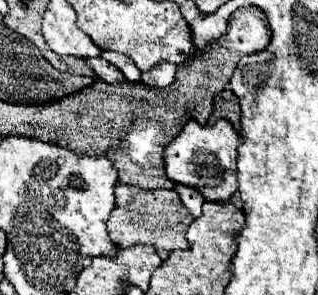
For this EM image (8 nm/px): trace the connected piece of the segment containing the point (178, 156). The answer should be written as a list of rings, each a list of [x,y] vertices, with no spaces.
[[[189,121],[177,139],[165,147],[167,177],[175,183],[195,187],[203,193],[205,201],[229,201],[237,191],[237,147],[241,143],[239,133],[229,121],[215,121],[213,125],[199,125]]]

